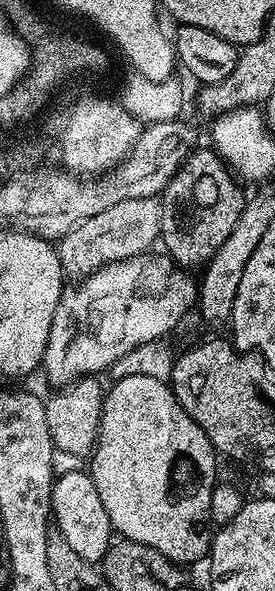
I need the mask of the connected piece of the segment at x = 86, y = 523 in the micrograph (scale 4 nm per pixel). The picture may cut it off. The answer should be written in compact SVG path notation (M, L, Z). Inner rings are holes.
M81 470L58 473L53 479L49 504L55 529L63 532L63 540L67 540L67 544L71 544L72 550L83 556L83 560L100 563L114 541L115 531L107 516L107 508L103 508L103 500L99 500L99 488L95 488L92 473L85 471L84 474Z

